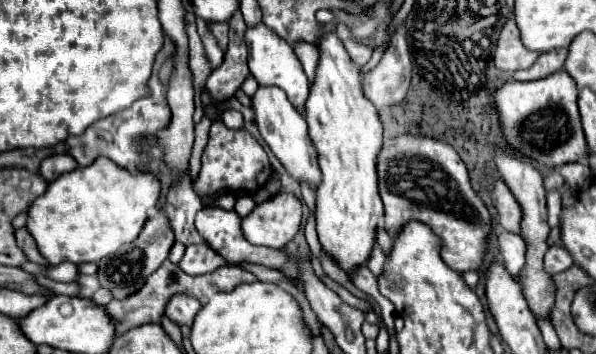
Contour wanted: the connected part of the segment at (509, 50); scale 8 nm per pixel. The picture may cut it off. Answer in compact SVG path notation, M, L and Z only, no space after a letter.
M508 19L506 25L500 31L500 39L498 39L496 53L494 53L496 67L502 69L502 71L508 71L508 73L514 73L518 69L530 67L538 57L540 57L540 53L528 51L522 45L520 29L518 29L516 21Z

